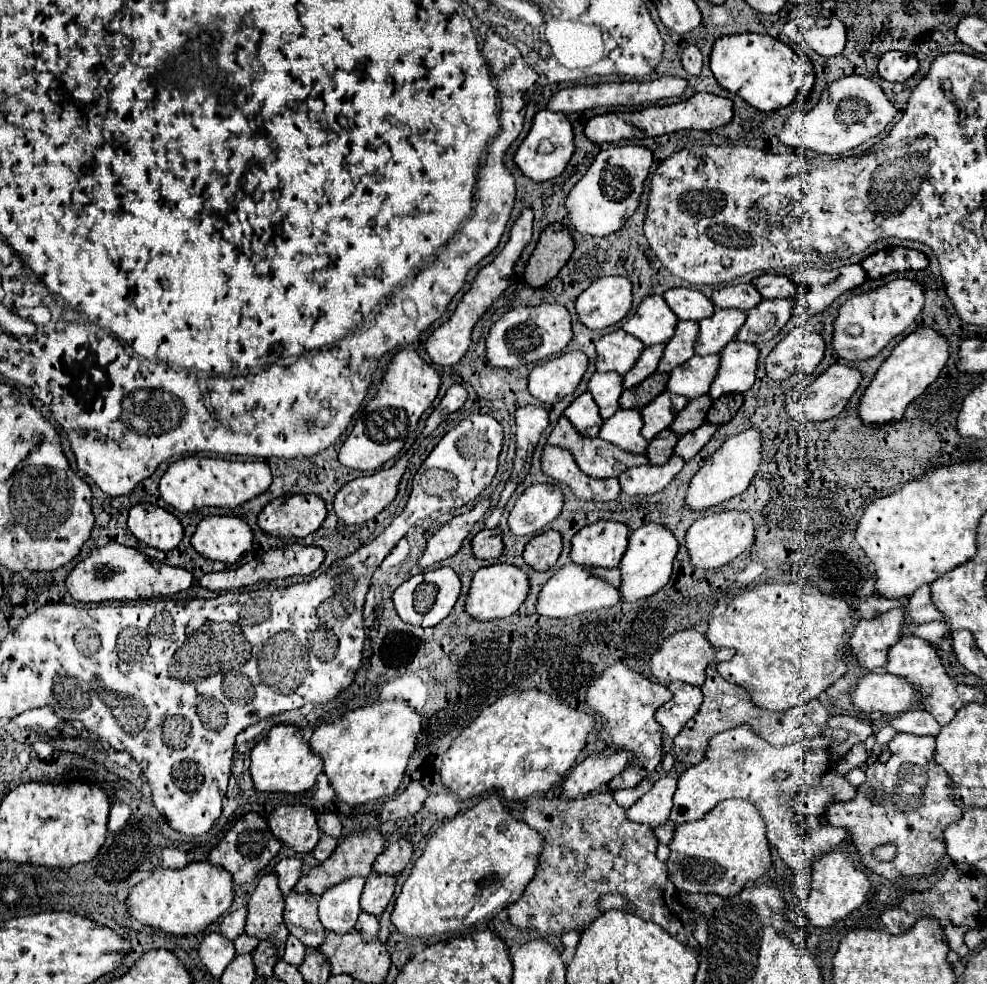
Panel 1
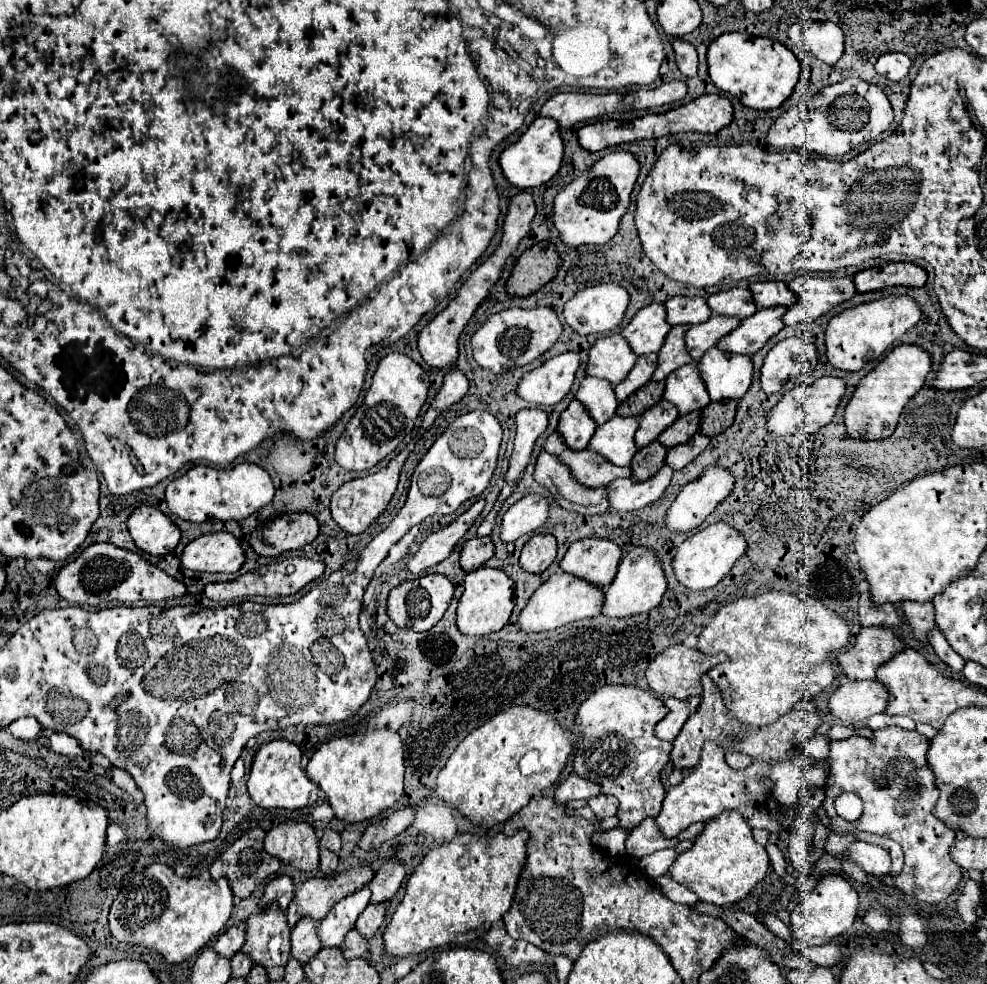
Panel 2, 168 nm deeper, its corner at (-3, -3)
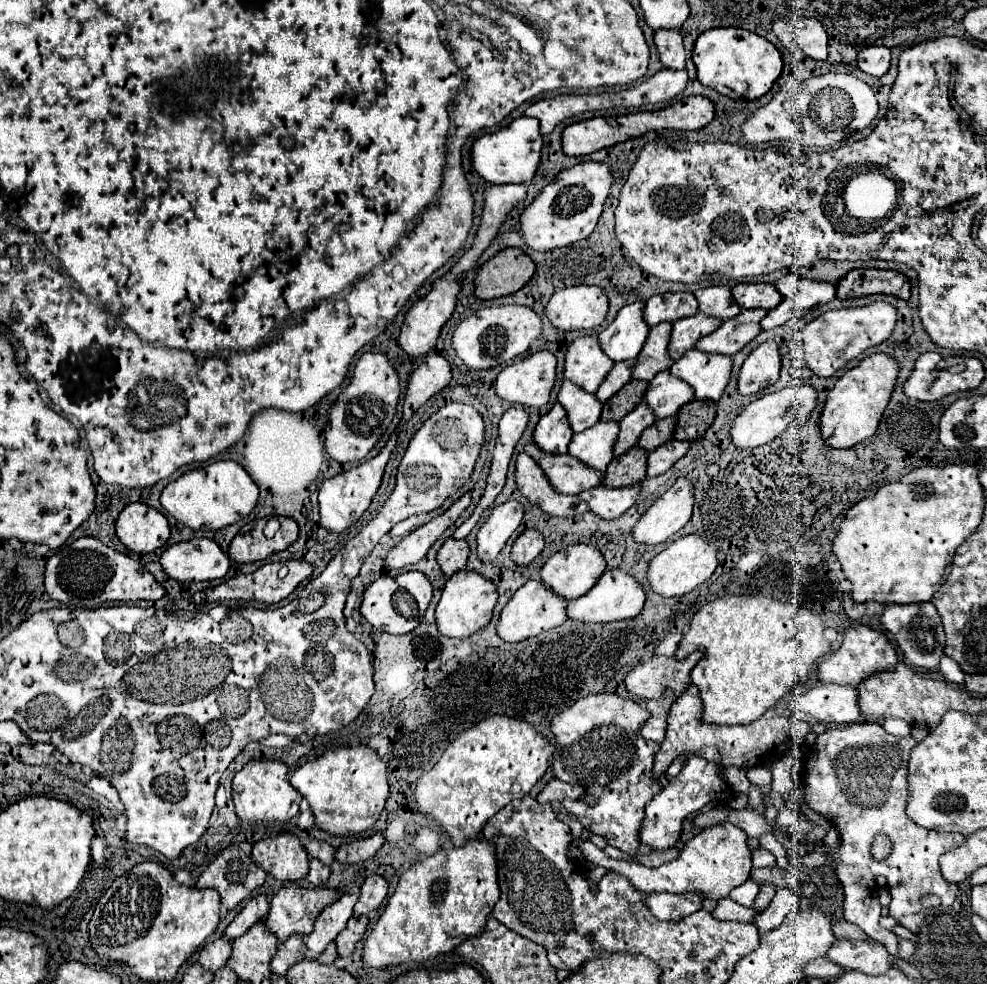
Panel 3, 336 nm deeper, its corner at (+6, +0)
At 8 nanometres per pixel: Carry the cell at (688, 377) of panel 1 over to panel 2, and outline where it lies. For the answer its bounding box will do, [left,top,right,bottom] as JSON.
[664,362,710,414]

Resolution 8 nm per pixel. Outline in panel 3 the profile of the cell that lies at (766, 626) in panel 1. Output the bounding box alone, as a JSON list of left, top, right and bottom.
[675,595,831,725]

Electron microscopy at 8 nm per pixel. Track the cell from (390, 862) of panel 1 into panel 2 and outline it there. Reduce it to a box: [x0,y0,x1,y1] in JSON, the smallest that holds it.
[370,862,406,904]

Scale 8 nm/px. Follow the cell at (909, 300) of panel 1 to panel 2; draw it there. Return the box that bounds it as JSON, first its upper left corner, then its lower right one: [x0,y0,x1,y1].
[824,296,920,372]

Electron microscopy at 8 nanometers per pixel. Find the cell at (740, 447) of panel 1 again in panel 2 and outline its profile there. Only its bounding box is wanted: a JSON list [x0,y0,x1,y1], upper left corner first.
[666,466,734,532]

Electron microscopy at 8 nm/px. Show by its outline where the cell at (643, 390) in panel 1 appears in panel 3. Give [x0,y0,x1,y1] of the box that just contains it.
[601,379,647,421]

